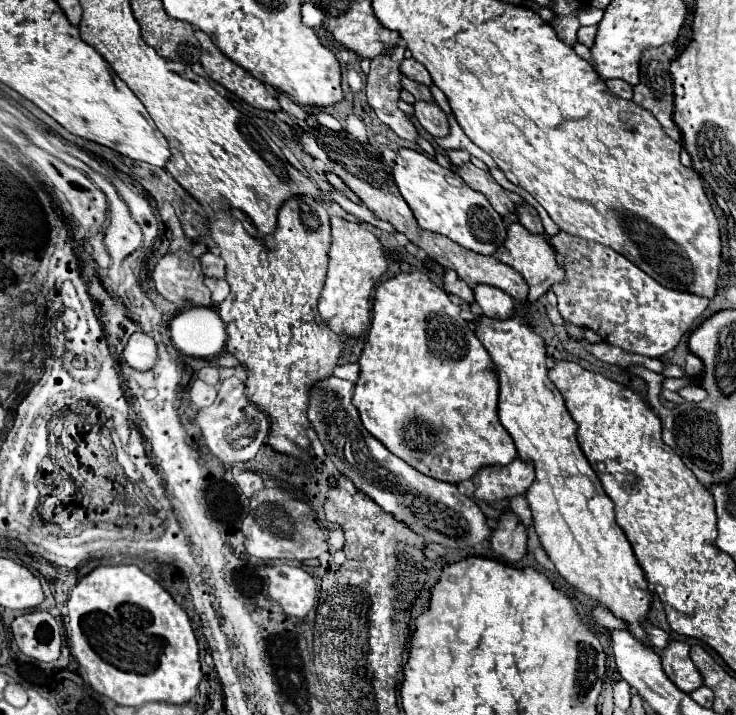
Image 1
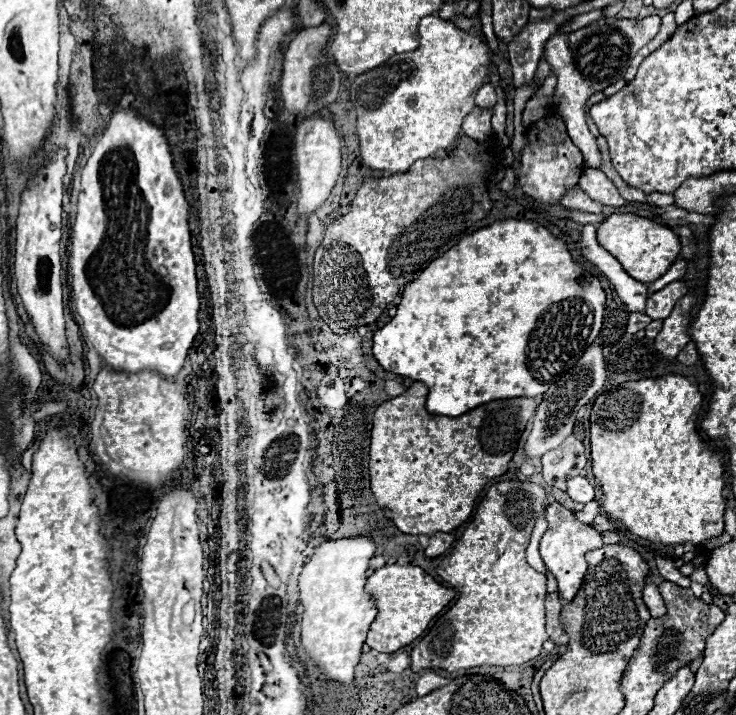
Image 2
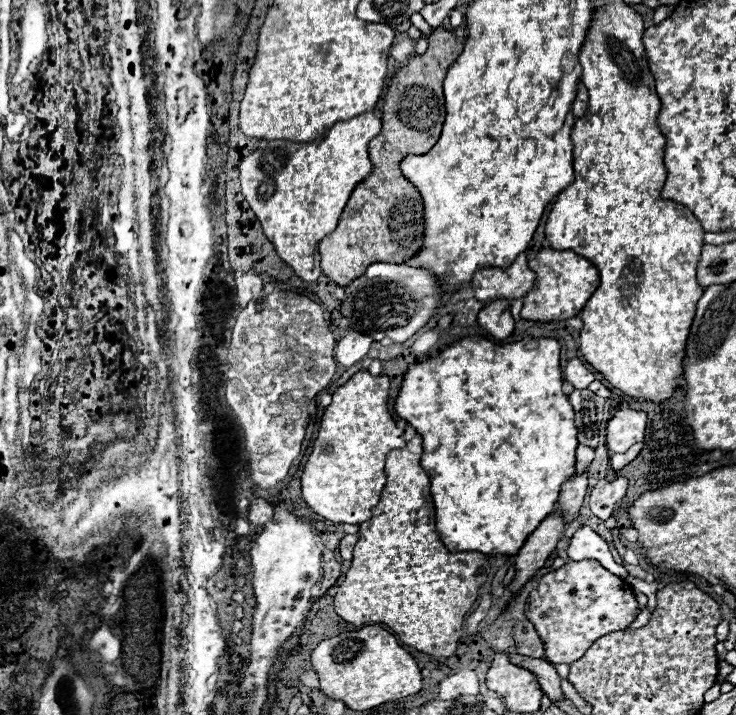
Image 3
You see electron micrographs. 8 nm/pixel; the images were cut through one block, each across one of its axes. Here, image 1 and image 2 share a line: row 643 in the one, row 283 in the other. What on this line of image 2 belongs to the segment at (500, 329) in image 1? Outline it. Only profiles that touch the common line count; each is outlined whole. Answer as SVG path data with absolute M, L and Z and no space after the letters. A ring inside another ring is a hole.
M612 214L612 216L608 216L600 224L600 228L596 232L596 240L604 250L608 250L622 264L622 268L634 280L638 280L642 284L648 284L648 282L654 282L656 278L660 278L680 254L678 236L668 226L656 224L656 222L640 218L636 214Z

